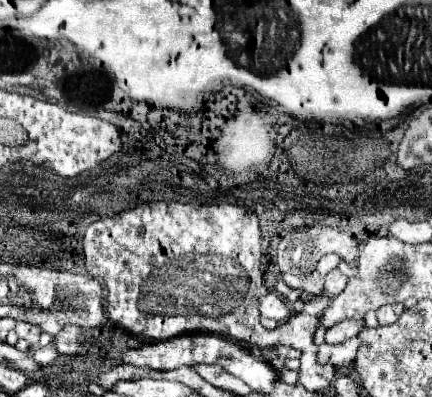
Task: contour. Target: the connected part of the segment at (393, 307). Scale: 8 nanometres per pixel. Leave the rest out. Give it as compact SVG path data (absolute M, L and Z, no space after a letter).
M389 304L389 306L383 306L377 310L377 318L379 318L379 324L393 324L397 322L397 318L403 314L405 306L403 304Z

